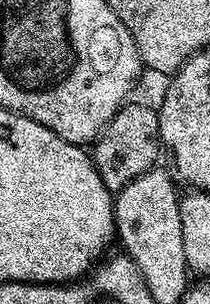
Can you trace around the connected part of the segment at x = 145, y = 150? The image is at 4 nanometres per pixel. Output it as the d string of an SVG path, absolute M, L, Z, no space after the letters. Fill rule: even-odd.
M135 102L125 103L100 133L90 155L108 191L113 194L121 192L130 182L157 167L159 160L156 159L162 156L159 111Z

